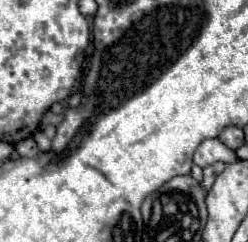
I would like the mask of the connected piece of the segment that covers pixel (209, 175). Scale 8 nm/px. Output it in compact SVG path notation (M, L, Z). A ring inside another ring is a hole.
M215 162L215 164L207 166L207 168L203 168L203 182L201 182L201 186L203 186L205 190L209 190L209 188L213 186L213 182L215 182L217 174L219 174L223 168L225 168L223 162Z

